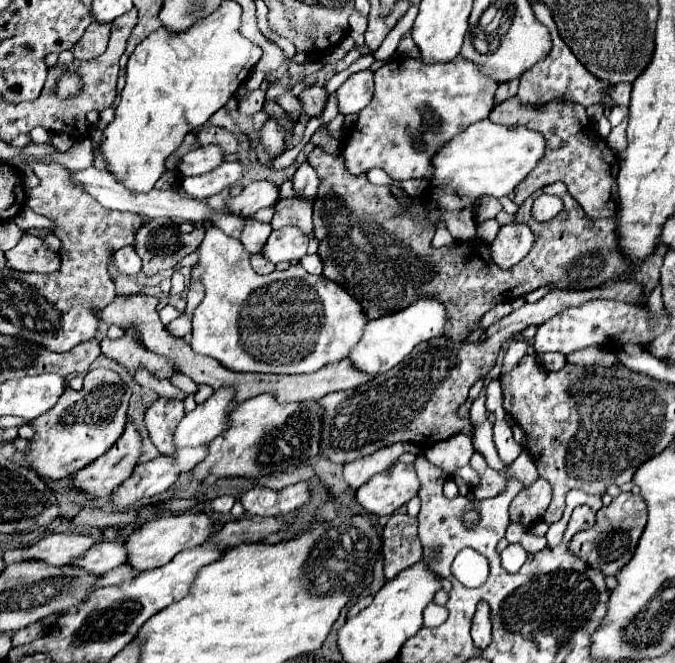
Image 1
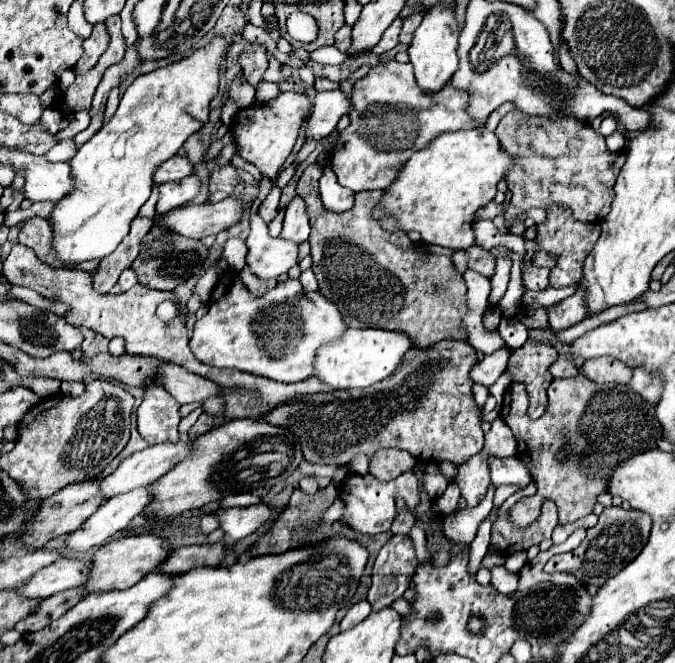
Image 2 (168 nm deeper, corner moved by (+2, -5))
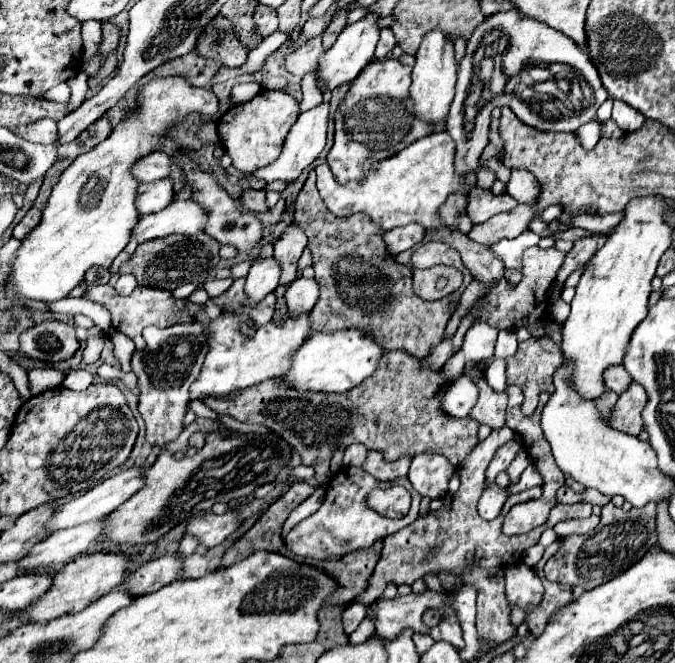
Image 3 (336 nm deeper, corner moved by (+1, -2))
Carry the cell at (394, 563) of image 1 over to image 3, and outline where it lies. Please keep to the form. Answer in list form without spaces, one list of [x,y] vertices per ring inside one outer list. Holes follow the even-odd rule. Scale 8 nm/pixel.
[[[366,616],[362,622],[360,622],[360,626],[350,634],[350,640],[354,642],[354,644],[360,644],[360,642],[364,642],[368,636],[372,636],[376,630],[374,630],[374,618],[372,616]]]

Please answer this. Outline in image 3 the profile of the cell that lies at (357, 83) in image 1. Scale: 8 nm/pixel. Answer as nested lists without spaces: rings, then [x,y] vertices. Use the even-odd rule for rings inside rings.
[[[322,102],[320,106],[308,110],[308,112],[302,112],[298,122],[292,126],[292,130],[288,132],[286,136],[286,142],[284,142],[284,150],[282,154],[278,156],[278,160],[266,168],[260,168],[256,170],[252,176],[256,176],[258,180],[286,180],[286,182],[294,182],[300,172],[310,166],[322,152],[324,144],[326,144],[326,130],[328,130],[328,110],[330,110],[330,104],[328,102]]]

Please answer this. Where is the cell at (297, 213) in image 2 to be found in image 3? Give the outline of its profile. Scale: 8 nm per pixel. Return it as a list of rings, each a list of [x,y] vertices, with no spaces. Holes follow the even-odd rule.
[[[288,224],[282,236],[274,242],[274,256],[282,264],[282,278],[280,284],[288,284],[296,278],[296,262],[306,248],[308,238],[298,224]]]

